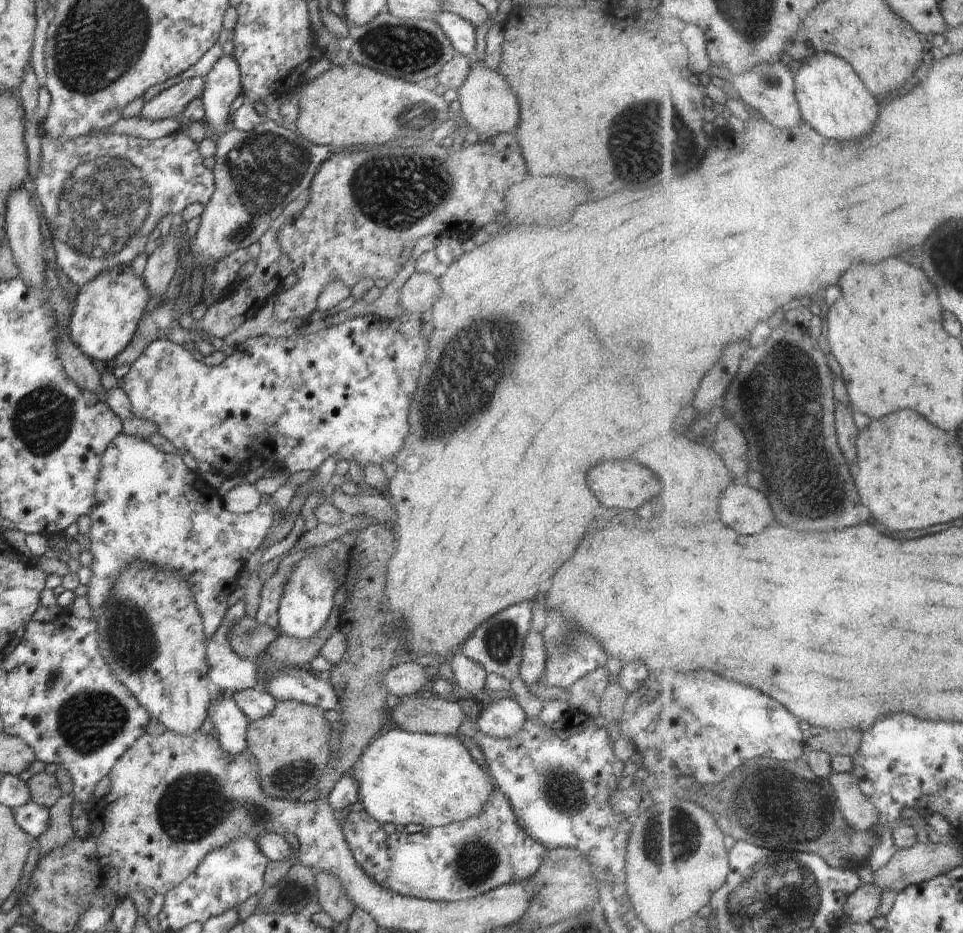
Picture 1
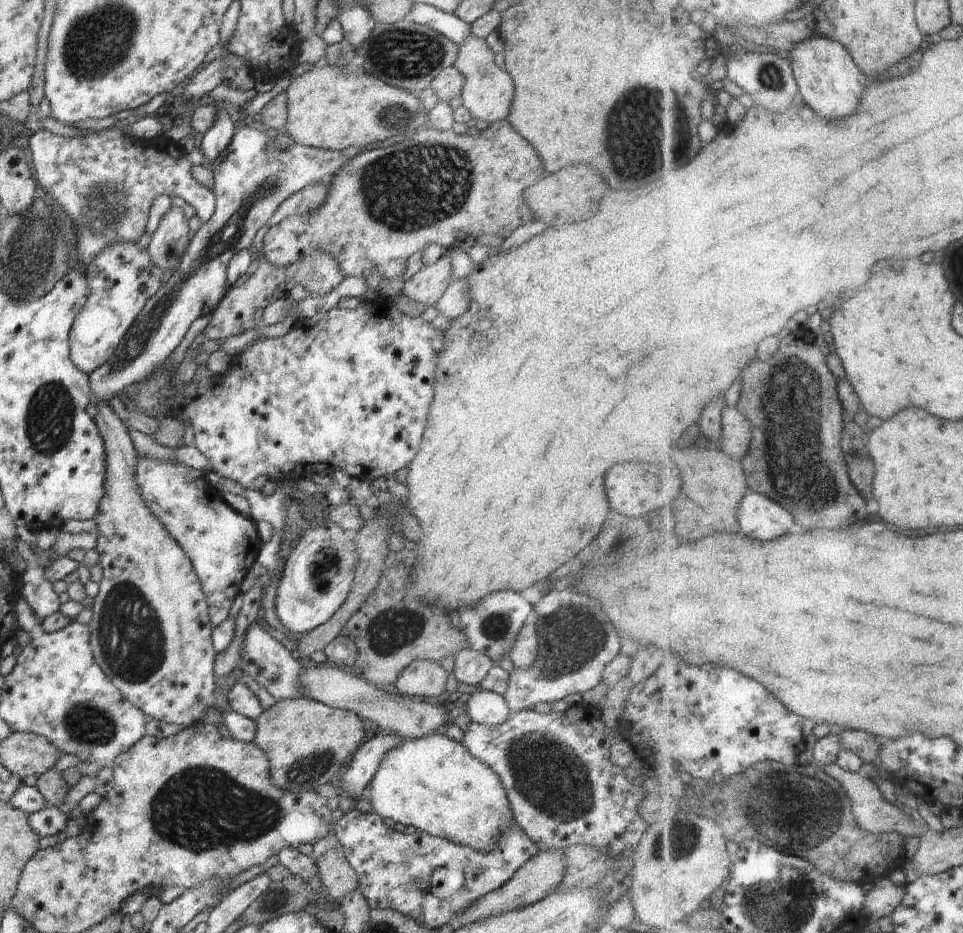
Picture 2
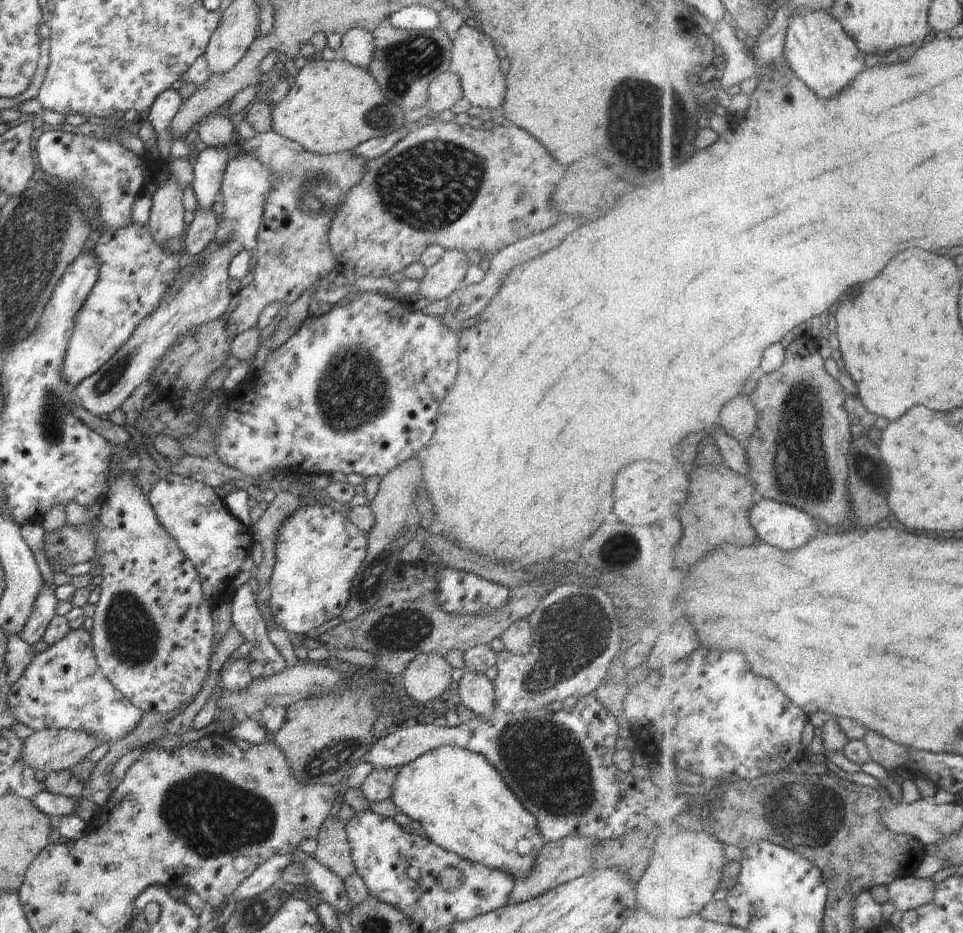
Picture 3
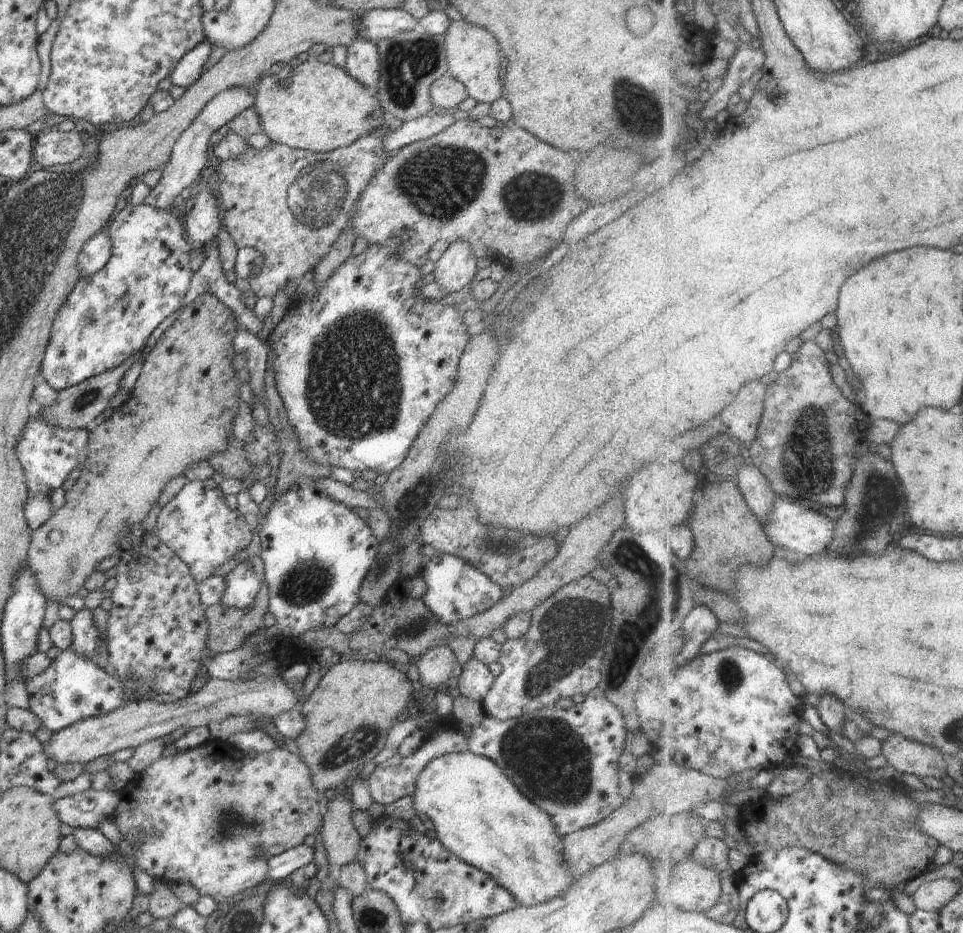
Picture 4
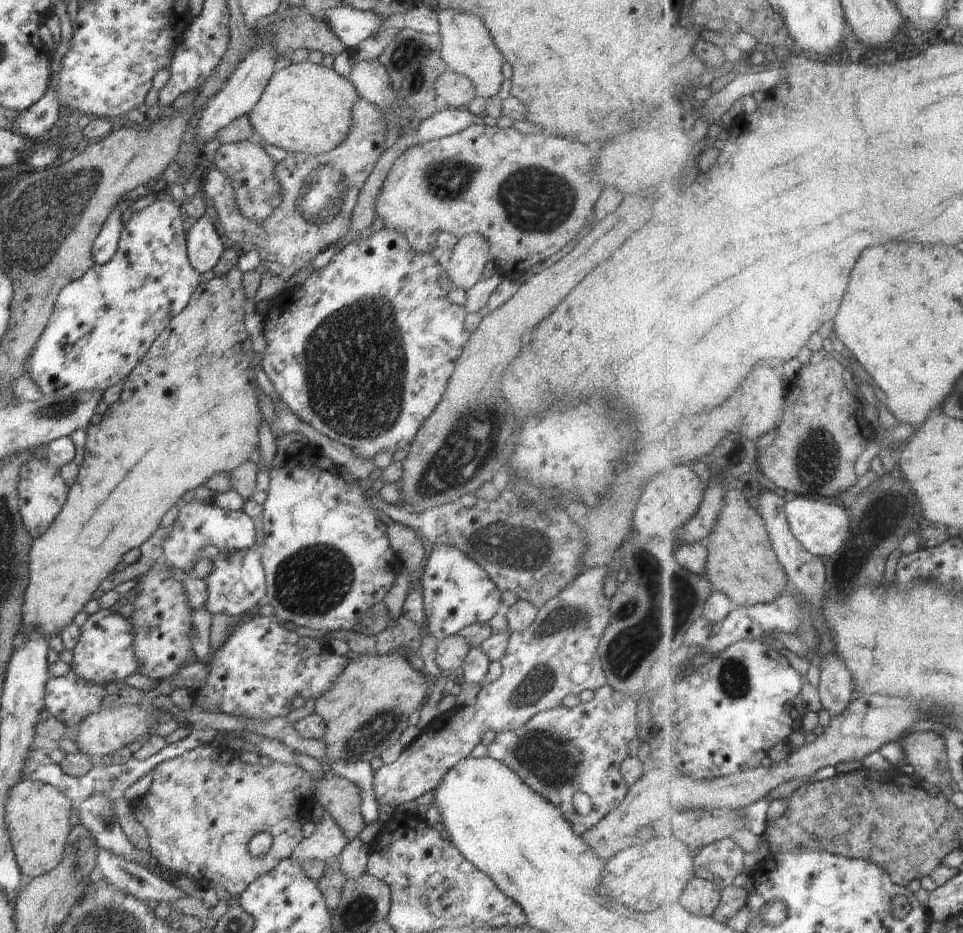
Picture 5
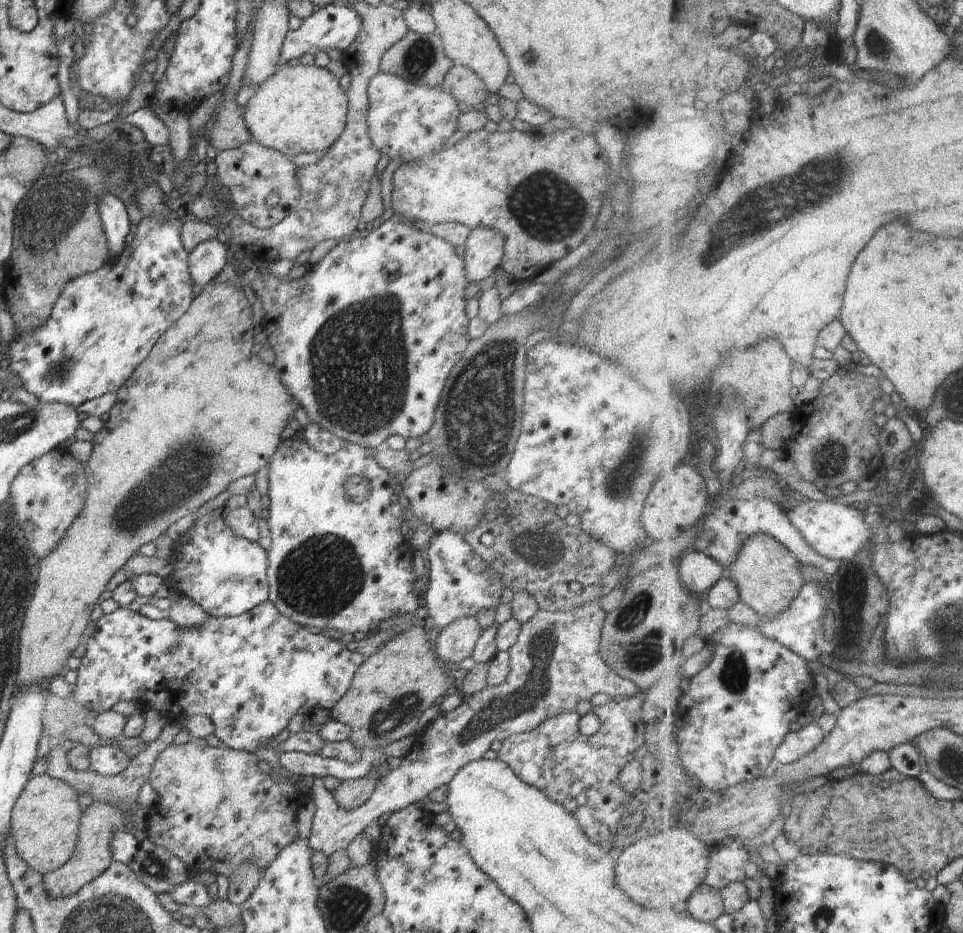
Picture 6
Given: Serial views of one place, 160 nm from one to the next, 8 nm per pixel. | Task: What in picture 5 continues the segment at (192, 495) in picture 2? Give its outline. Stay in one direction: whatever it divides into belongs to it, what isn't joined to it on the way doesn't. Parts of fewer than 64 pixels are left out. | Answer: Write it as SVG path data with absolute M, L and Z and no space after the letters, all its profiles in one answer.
M188 495L179 505L178 519L173 523L174 528L170 534L165 534L163 543L164 553L162 558L175 568L184 570L187 574L192 572L196 564L196 553L201 548L210 544L223 550L249 550L254 549L256 533L254 521L244 510L229 511L221 509L212 499L194 501L193 496Z

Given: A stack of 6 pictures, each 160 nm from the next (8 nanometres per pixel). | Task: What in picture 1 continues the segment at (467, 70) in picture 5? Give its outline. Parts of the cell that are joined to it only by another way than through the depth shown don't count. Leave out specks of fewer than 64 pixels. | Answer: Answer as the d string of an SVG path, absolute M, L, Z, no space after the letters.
M471 57L468 76L458 89L458 94L455 109L463 115L471 130L477 132L478 135L492 138L500 133L514 132L520 116L516 94L498 70L486 67L484 60Z

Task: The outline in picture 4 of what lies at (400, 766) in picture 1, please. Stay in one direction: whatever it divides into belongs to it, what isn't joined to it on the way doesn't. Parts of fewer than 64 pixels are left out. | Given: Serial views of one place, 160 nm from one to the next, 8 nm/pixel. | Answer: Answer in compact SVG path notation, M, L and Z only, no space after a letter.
M469 750L433 758L416 779L413 797L416 812L432 820L434 830L431 833L444 848L493 878L522 906L548 903L578 880L564 858L562 837L556 832L552 819L530 802L493 760Z

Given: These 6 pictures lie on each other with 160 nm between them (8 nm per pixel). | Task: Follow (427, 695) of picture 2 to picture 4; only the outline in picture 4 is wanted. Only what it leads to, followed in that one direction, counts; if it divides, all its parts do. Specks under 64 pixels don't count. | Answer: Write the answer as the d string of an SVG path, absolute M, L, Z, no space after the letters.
M438 645L428 649L414 660L418 666L421 683L429 686L431 693L441 690L454 674L454 666L458 665L457 656L448 645Z

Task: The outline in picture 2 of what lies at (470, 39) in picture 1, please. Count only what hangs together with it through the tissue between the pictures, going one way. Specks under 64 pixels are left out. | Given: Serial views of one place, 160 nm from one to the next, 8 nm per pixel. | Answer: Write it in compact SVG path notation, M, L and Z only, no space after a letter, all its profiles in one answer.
M416 3L406 14L409 22L420 24L448 38L457 47L471 35L470 25L453 13L446 13L426 3Z

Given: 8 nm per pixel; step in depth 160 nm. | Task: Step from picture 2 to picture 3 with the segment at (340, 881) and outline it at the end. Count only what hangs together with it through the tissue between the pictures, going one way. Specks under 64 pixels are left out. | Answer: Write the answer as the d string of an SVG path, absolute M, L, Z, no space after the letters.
M330 814L316 838L317 849L310 855L342 880L356 872L351 857L351 846L343 824L344 822L338 817Z

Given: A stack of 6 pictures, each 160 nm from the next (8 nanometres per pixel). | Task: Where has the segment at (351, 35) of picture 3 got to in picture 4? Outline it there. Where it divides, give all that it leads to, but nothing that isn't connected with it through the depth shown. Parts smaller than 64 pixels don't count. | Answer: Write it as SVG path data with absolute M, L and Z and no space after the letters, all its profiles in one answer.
M355 37L347 46L347 59L344 65L346 72L361 85L373 91L379 81L379 68L376 43Z

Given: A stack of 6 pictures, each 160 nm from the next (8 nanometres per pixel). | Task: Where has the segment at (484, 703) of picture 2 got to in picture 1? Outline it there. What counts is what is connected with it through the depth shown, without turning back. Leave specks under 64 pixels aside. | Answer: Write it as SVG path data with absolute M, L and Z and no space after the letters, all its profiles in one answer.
M492 699L479 716L474 718L473 724L478 731L501 739L516 734L527 718L515 699Z

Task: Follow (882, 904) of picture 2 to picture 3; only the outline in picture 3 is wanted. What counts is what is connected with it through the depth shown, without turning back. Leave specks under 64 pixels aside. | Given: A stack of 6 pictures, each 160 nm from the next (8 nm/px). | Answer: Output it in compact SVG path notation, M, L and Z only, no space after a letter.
M908 874L889 885L888 900L904 912L919 909L935 899L937 884L932 879L919 879L914 874Z

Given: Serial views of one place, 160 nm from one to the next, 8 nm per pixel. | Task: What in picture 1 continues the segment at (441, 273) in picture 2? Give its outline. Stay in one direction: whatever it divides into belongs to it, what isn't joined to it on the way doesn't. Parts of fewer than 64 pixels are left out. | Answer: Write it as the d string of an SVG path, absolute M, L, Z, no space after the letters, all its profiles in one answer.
M414 271L400 290L399 303L404 314L410 314L412 318L416 318L419 314L427 317L441 292L441 282L438 277L432 273Z

